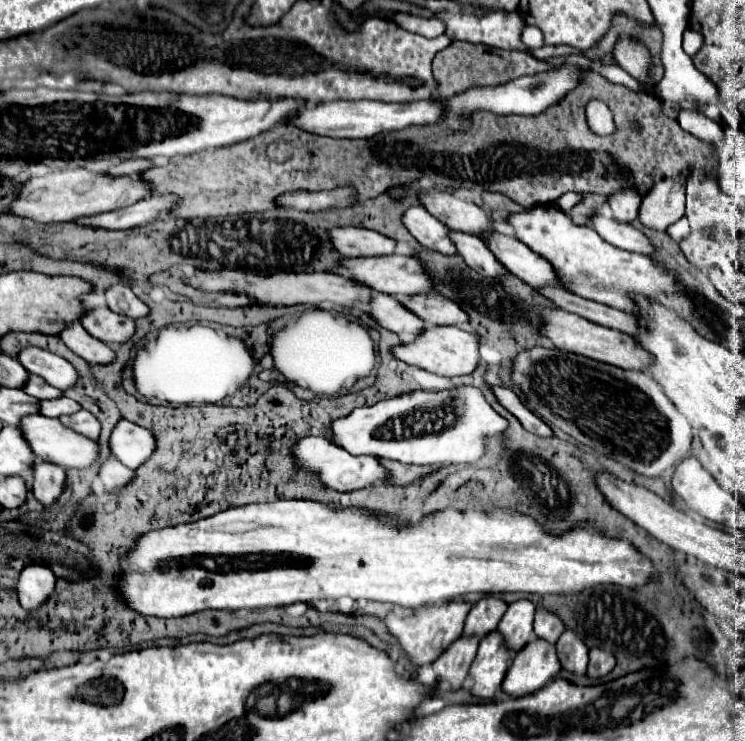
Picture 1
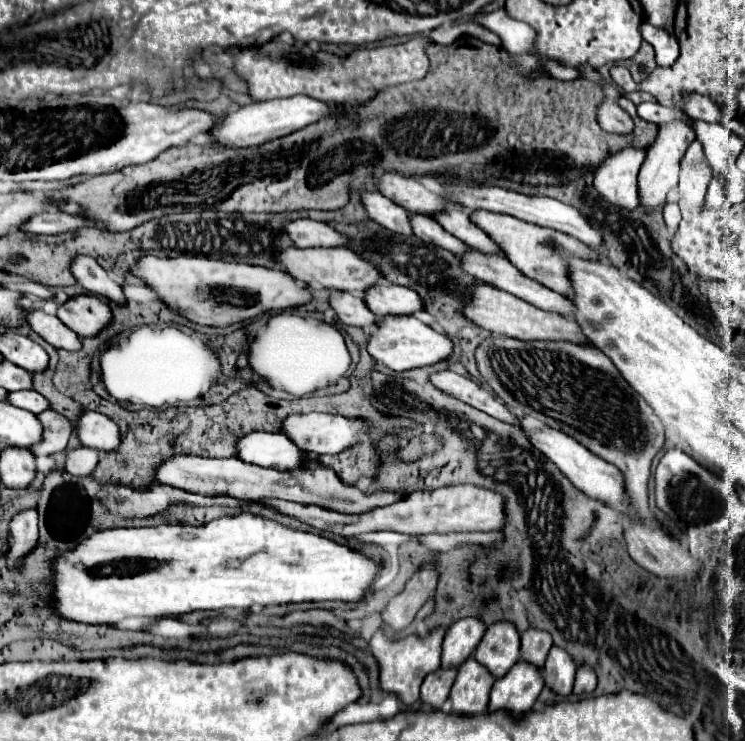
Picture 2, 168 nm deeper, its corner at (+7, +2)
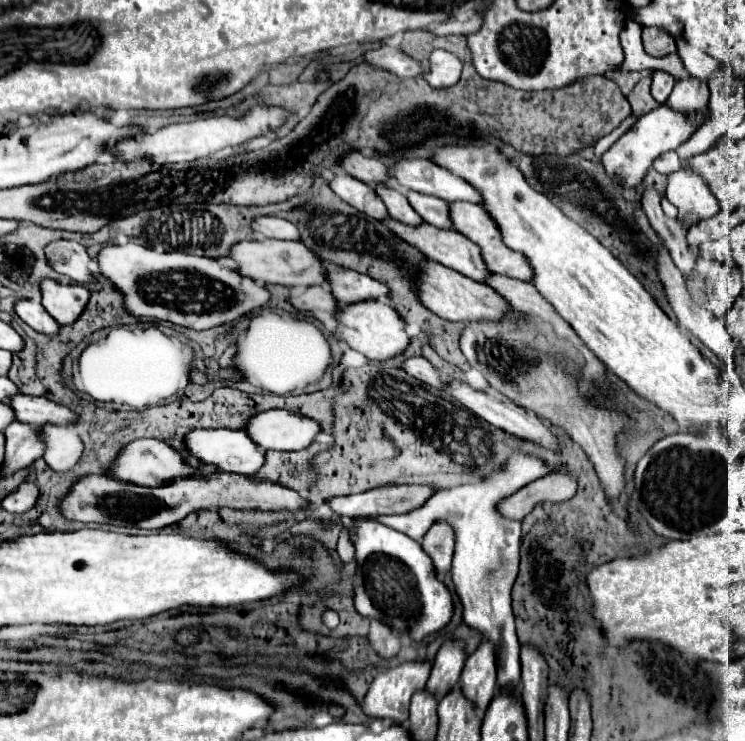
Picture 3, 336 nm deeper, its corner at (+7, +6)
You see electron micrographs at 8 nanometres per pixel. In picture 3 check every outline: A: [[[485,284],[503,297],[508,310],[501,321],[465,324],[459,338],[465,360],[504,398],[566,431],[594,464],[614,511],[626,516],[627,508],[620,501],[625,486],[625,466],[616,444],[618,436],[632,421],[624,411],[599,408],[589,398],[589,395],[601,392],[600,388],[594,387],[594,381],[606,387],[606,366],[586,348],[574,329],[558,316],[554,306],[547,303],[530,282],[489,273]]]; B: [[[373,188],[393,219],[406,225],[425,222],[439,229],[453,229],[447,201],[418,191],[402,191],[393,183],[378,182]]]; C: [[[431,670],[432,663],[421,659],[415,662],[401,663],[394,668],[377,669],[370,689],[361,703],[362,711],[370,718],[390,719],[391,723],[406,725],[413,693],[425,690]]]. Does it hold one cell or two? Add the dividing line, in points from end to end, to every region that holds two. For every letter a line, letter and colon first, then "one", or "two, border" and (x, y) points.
A: one
B: two, border (405, 191), (404, 194), (407, 202), (423, 221)
C: one

